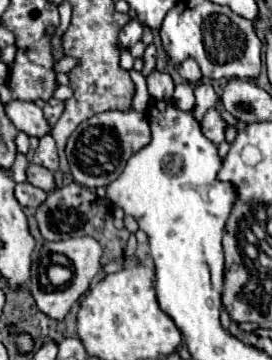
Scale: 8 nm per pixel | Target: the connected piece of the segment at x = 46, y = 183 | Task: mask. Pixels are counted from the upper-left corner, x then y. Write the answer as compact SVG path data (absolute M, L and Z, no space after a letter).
M31 163L29 169L27 169L27 181L29 181L31 185L35 185L35 187L47 191L47 193L51 193L51 191L55 189L53 173L47 171L47 169L41 167L41 165L35 165L35 163Z

